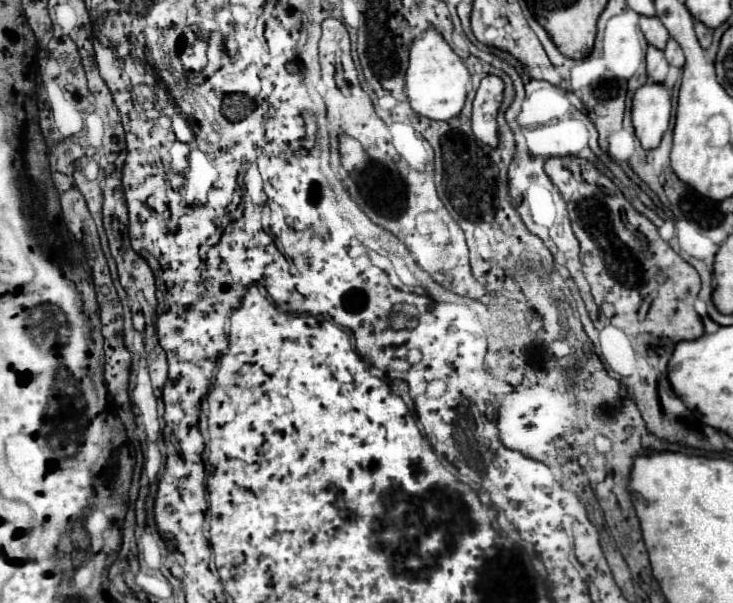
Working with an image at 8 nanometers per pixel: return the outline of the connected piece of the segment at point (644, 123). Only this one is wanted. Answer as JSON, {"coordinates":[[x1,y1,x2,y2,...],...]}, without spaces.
{"coordinates":[[646,83,634,93,632,123,644,149,660,145,672,115,672,89,664,83]]}

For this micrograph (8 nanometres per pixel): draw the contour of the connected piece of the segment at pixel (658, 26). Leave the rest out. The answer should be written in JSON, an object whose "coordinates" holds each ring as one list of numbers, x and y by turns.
{"coordinates":[[640,17,640,29,644,33,644,37,648,39,650,45,658,47,658,49,664,49,666,47,666,41,670,39,670,33,668,29,662,25,662,21,658,21,658,17]]}

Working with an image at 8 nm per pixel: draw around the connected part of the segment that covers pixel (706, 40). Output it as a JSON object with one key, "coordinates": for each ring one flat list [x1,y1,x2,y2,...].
{"coordinates":[[696,21,696,35,698,35,700,45,702,45,704,49,708,49,710,43,712,43,712,29,708,29,702,21]]}

